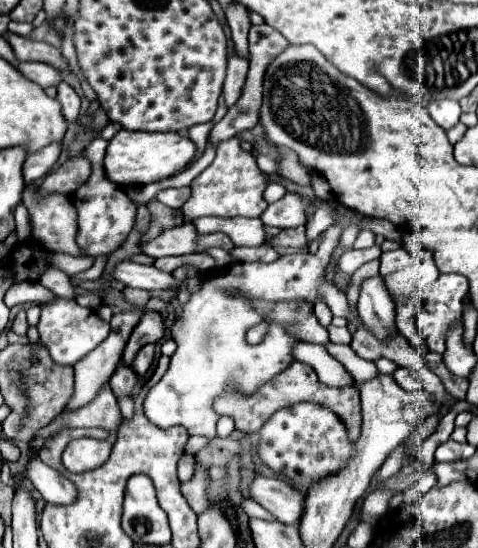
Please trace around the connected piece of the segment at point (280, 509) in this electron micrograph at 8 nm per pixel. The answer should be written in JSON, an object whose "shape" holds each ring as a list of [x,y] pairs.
{"shape":[[[257,475],[249,485],[251,499],[265,507],[277,521],[297,525],[303,513],[305,495],[283,479]]]}

